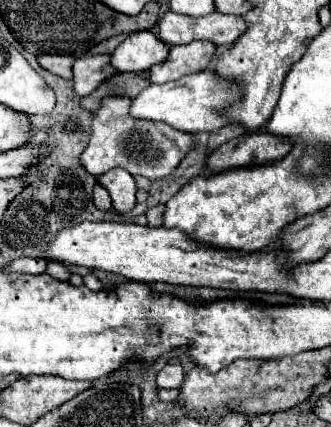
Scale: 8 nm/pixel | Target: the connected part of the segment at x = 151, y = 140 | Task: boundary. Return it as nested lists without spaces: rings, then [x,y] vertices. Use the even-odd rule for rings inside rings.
[[[105,97],[101,101],[91,123],[89,143],[81,153],[81,165],[93,177],[99,177],[113,167],[121,167],[131,175],[163,179],[171,169],[175,169],[175,165],[179,165],[187,149],[193,147],[193,135],[179,133],[169,125],[155,125],[155,121],[133,121],[133,117],[127,117],[129,105],[131,99],[125,97]]]

